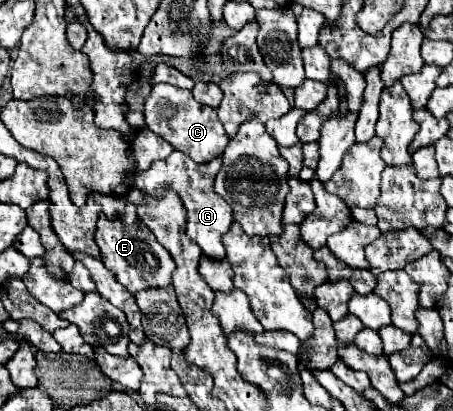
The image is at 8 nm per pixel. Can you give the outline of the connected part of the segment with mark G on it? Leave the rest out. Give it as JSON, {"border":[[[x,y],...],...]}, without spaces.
{"border":[[[173,151],[167,159],[157,161],[149,169],[135,173],[135,187],[141,189],[143,193],[153,195],[153,199],[161,199],[161,191],[177,191],[177,195],[181,195],[183,207],[187,211],[185,233],[189,235],[193,243],[197,243],[203,249],[203,253],[209,259],[217,259],[217,261],[225,259],[225,247],[223,247],[221,237],[225,235],[225,231],[229,231],[233,223],[231,207],[227,205],[223,197],[219,197],[213,191],[213,181],[215,181],[219,167],[221,167],[221,157],[205,165],[197,165],[193,159],[185,159],[181,151]]]}

